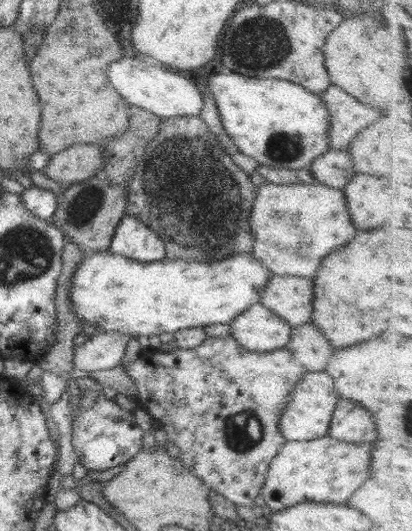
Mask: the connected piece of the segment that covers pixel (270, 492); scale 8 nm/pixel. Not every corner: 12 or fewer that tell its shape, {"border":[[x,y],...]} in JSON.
{"border":[[286,441],[260,496],[272,511],[344,505],[371,478],[372,442]]}

